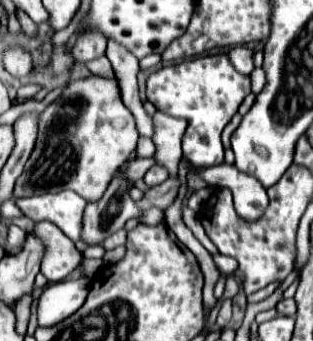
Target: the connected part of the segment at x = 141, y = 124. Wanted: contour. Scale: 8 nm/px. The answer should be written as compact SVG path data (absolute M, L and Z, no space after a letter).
M108 39L108 47L106 47L106 57L110 59L116 79L120 83L120 91L122 91L122 101L124 105L132 111L134 119L136 119L136 127L138 133L144 137L152 137L152 119L144 113L142 109L142 101L138 97L138 85L136 85L136 75L140 71L138 67L138 59L128 53L128 49L112 39Z

